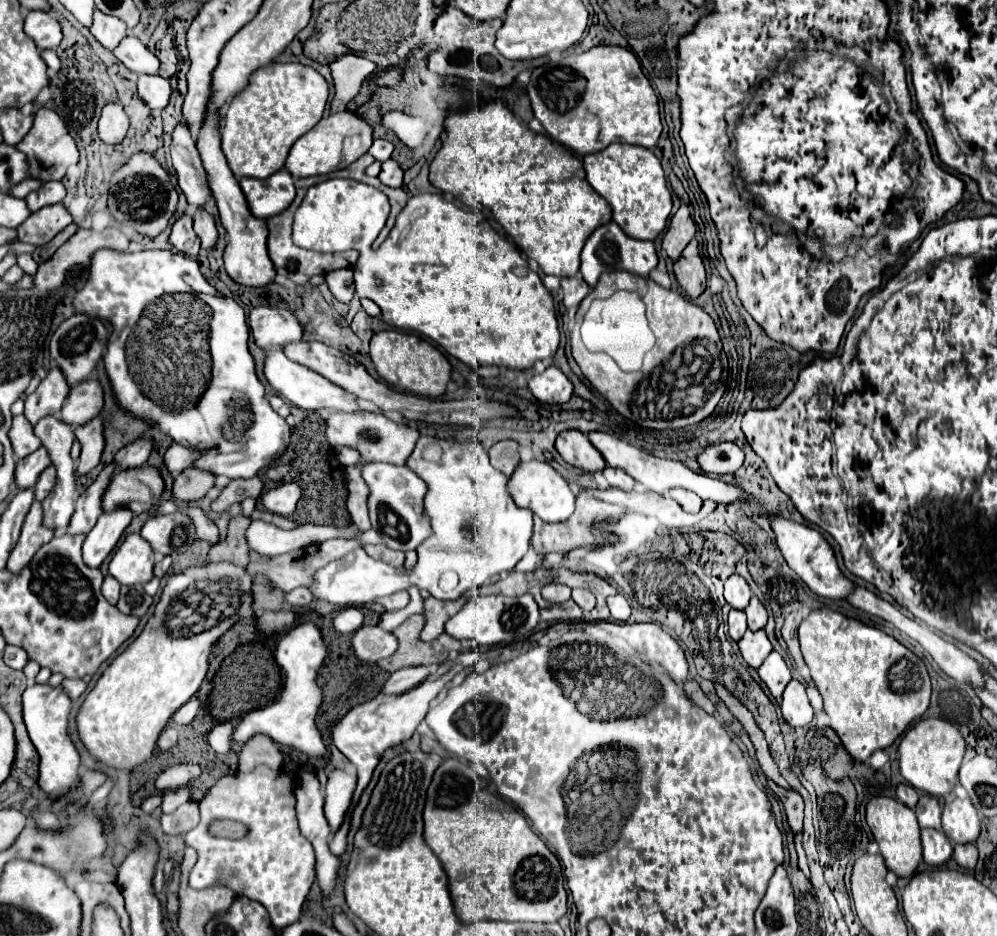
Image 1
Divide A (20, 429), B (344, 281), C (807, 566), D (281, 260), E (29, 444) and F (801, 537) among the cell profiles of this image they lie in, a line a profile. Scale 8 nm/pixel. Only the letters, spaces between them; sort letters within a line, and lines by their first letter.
A E
B
C F
D

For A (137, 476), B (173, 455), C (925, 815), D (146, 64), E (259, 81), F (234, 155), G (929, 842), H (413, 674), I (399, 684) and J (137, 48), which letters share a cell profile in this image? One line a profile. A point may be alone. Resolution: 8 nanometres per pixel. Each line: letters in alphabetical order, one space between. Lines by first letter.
A
B
C
D J
E F
G
H I

